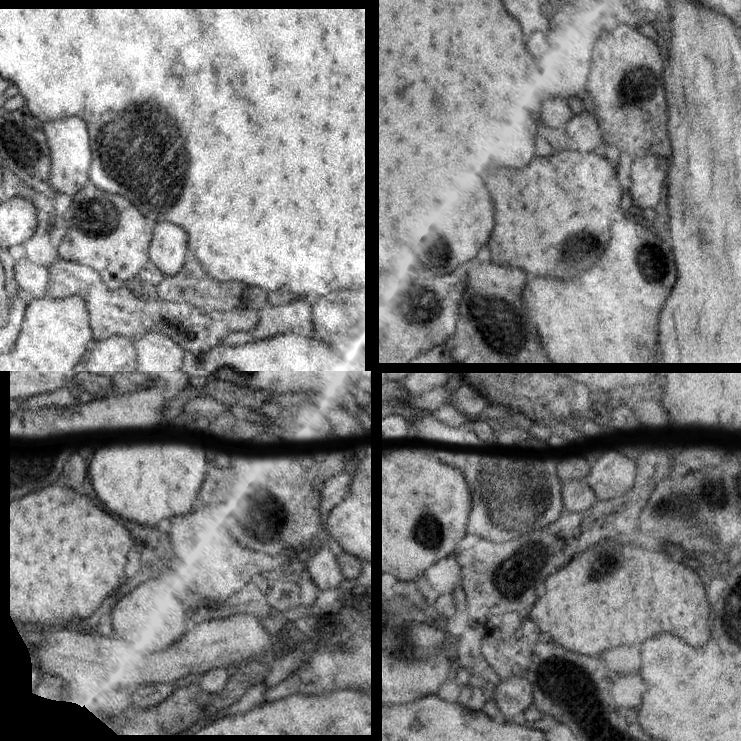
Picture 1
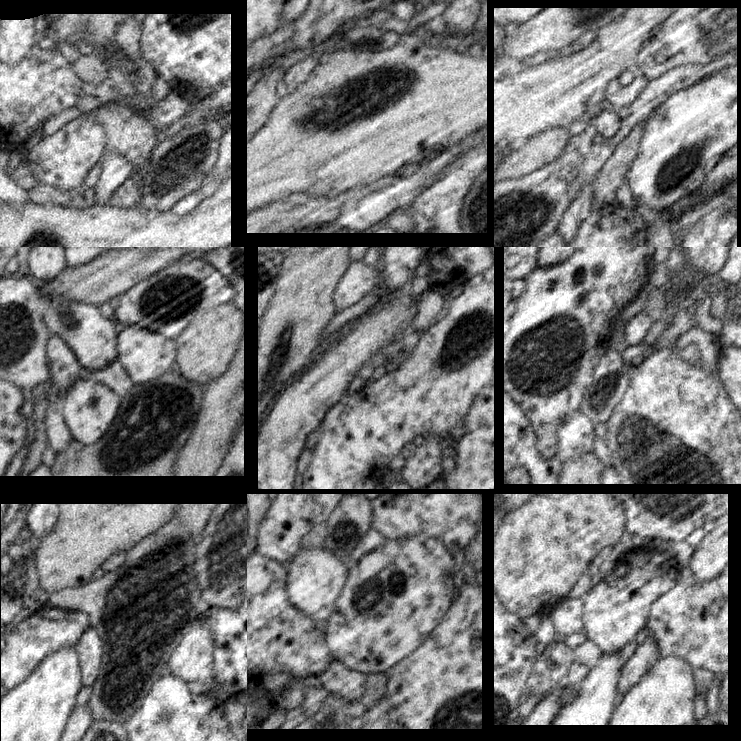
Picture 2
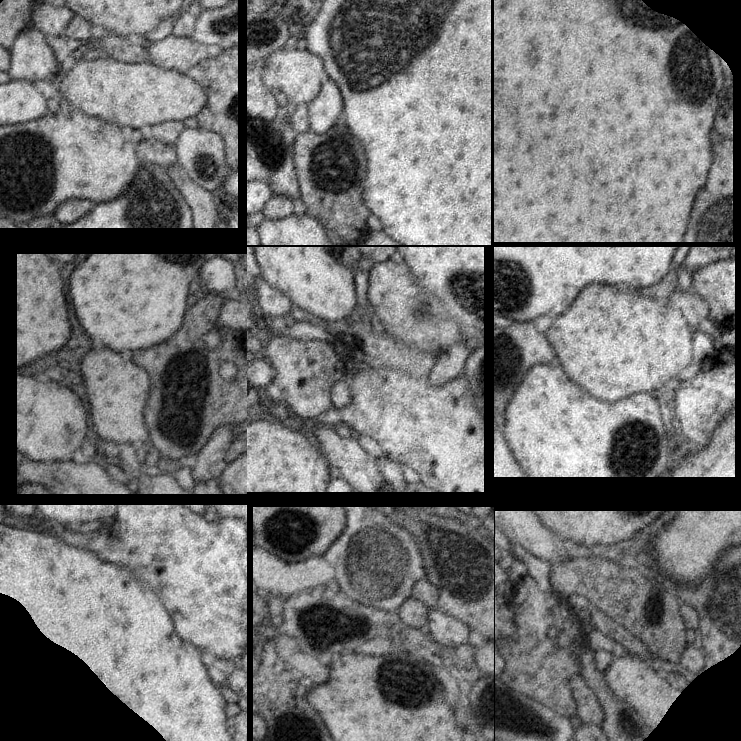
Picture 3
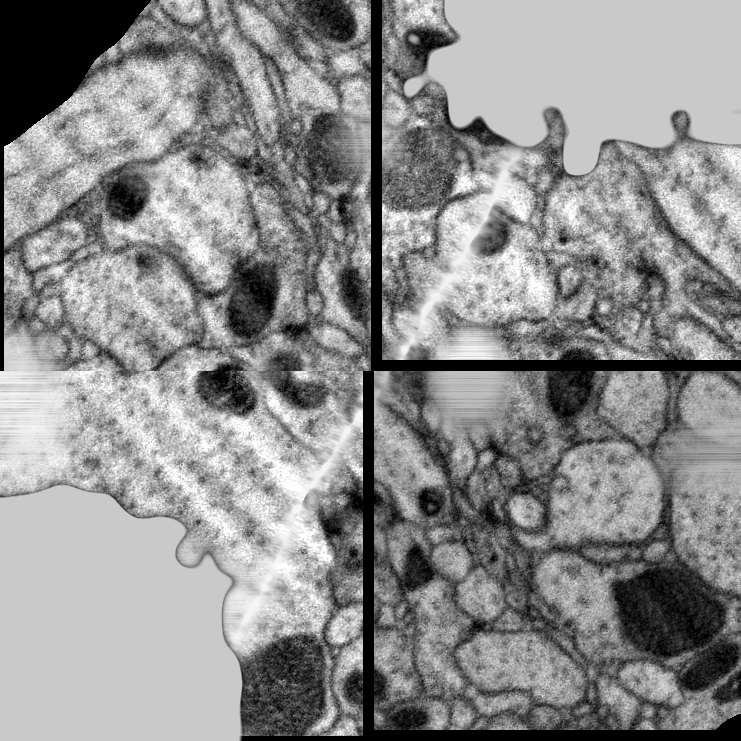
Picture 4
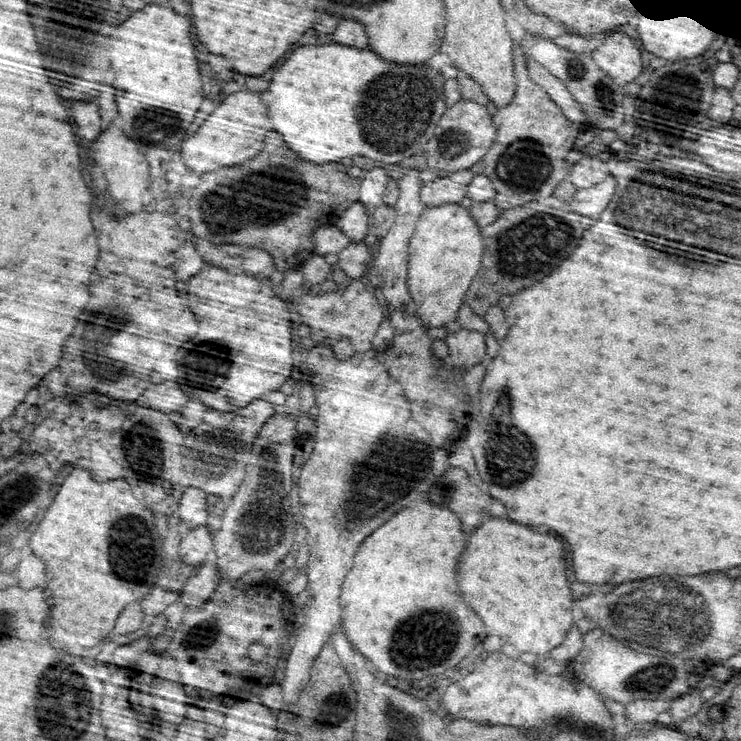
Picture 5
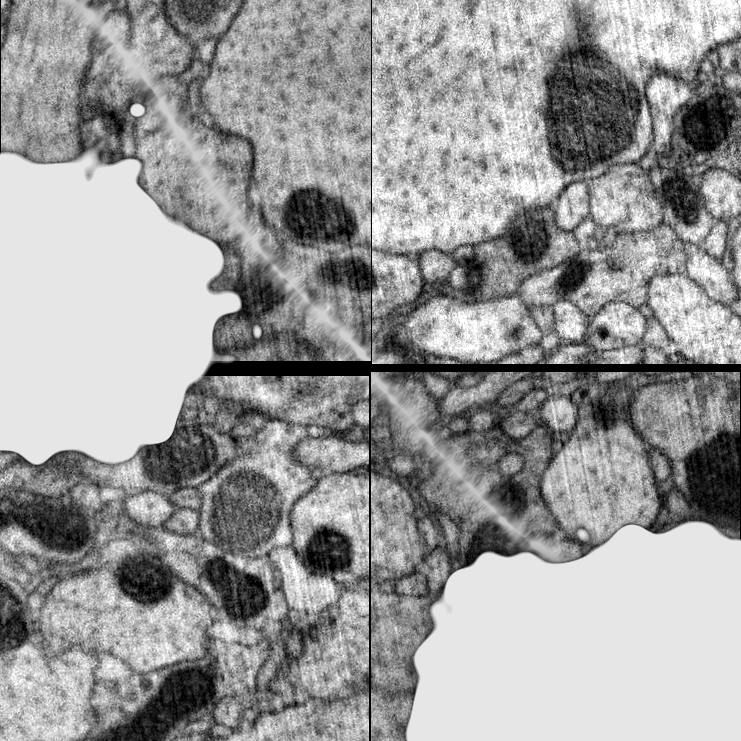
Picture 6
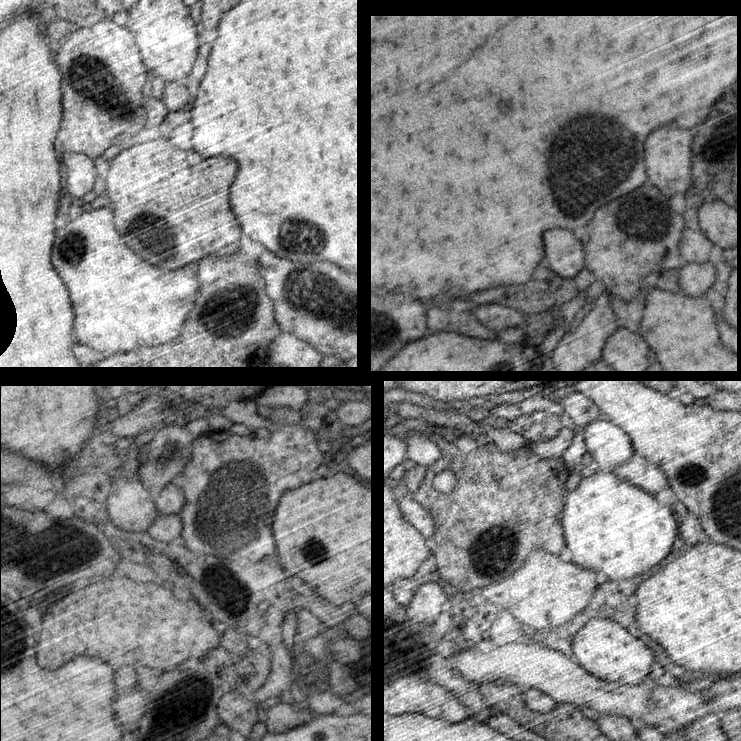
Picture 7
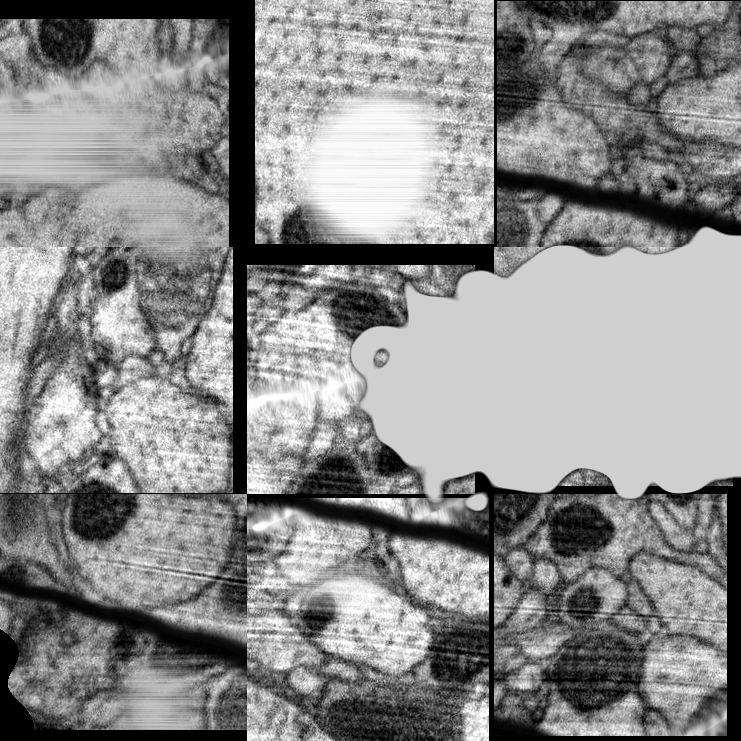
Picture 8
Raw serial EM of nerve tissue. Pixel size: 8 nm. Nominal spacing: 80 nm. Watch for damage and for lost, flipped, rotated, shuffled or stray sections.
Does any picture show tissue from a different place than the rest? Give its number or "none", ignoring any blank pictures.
2

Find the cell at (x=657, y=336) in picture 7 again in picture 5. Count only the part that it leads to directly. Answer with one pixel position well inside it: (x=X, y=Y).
(x=475, y=39)

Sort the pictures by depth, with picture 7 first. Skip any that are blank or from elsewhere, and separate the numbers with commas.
7, 1, 4, 6, 3, 8, 5

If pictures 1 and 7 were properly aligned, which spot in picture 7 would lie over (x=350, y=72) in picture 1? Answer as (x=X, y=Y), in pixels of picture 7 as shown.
(x=385, y=76)

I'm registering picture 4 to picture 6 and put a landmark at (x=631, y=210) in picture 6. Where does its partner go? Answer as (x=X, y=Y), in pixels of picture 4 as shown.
(x=389, y=670)

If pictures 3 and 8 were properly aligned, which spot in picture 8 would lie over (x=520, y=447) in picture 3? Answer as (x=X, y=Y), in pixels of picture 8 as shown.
(x=177, y=591)

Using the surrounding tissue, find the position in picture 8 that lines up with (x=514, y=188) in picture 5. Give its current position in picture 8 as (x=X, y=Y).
(x=556, y=531)

